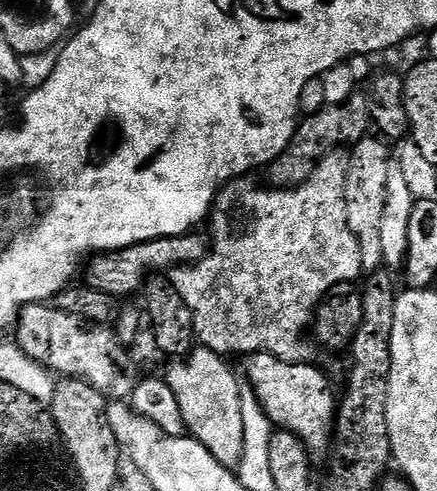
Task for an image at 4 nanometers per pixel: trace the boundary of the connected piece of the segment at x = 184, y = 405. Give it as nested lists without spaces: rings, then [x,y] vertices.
[[[197,347],[188,356],[174,360],[167,374],[167,382],[175,399],[178,400],[184,428],[219,463],[237,467],[244,451],[244,419],[241,414],[241,393],[237,391],[237,381],[233,373],[224,365],[222,354],[212,353],[204,347]]]

